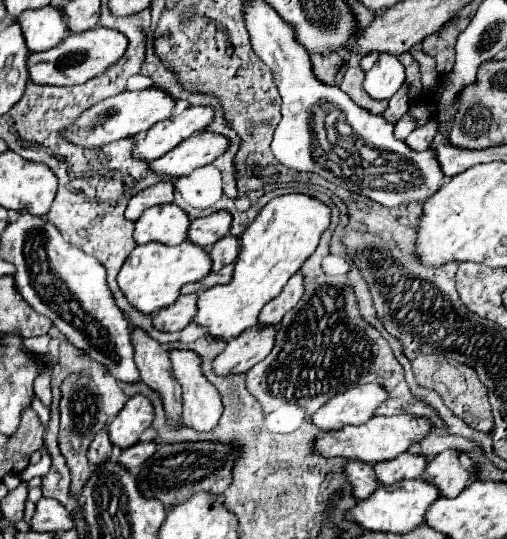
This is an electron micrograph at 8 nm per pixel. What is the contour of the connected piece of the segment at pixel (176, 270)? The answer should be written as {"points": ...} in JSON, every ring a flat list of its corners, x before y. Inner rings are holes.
{"points":[[181,242,179,246,165,246,165,244,143,244,135,246,135,250,127,256,121,272,117,274,117,284,127,298,127,302,143,312,143,314,155,314,161,308,173,304,179,298,179,290,189,282,199,282,209,274,211,260,209,252,191,244]]}

